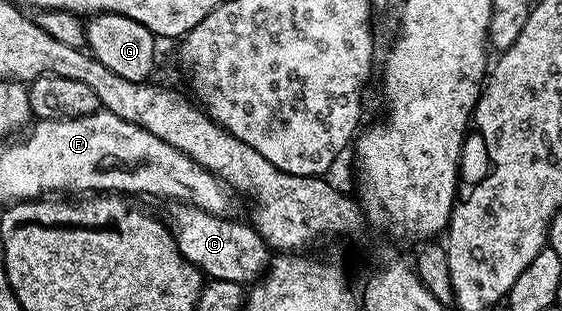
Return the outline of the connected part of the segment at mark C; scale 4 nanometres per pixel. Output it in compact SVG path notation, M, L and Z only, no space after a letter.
M175 201L165 214L173 237L177 241L177 249L185 256L193 266L198 267L207 279L220 279L221 281L237 281L244 285L251 285L262 276L269 266L269 248L267 242L261 238L254 227L246 222L238 223L235 217L210 215L205 209L197 209L191 203Z

